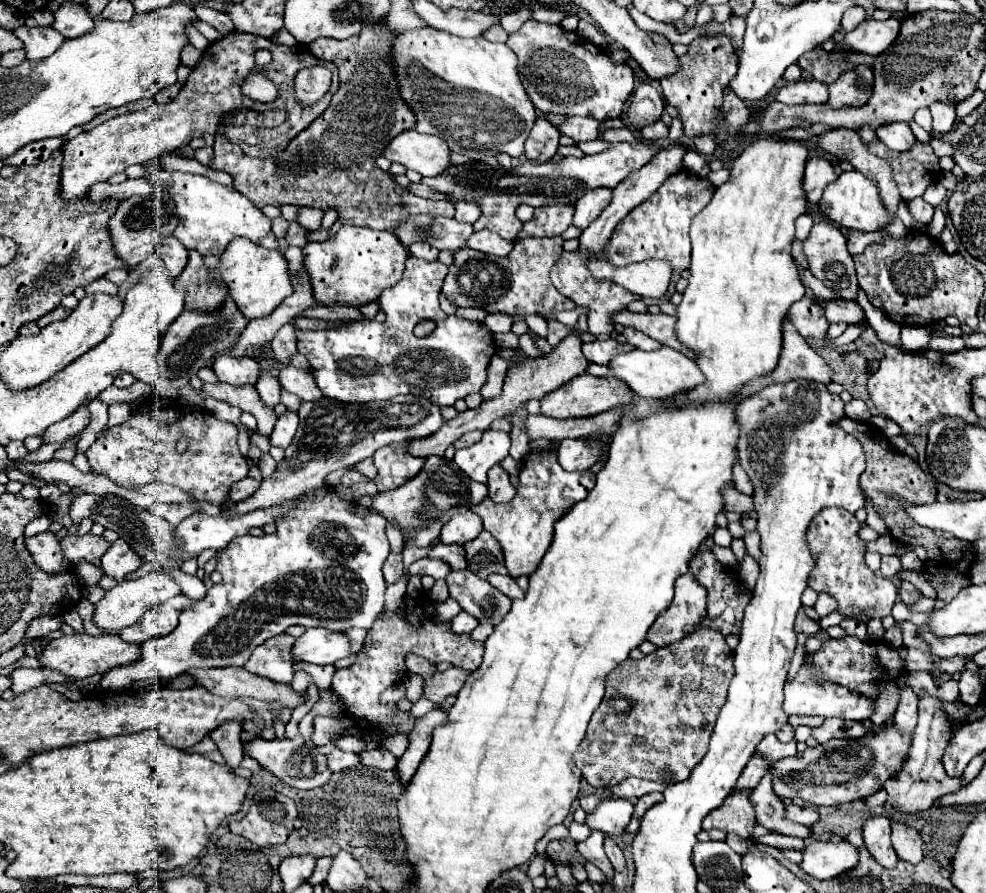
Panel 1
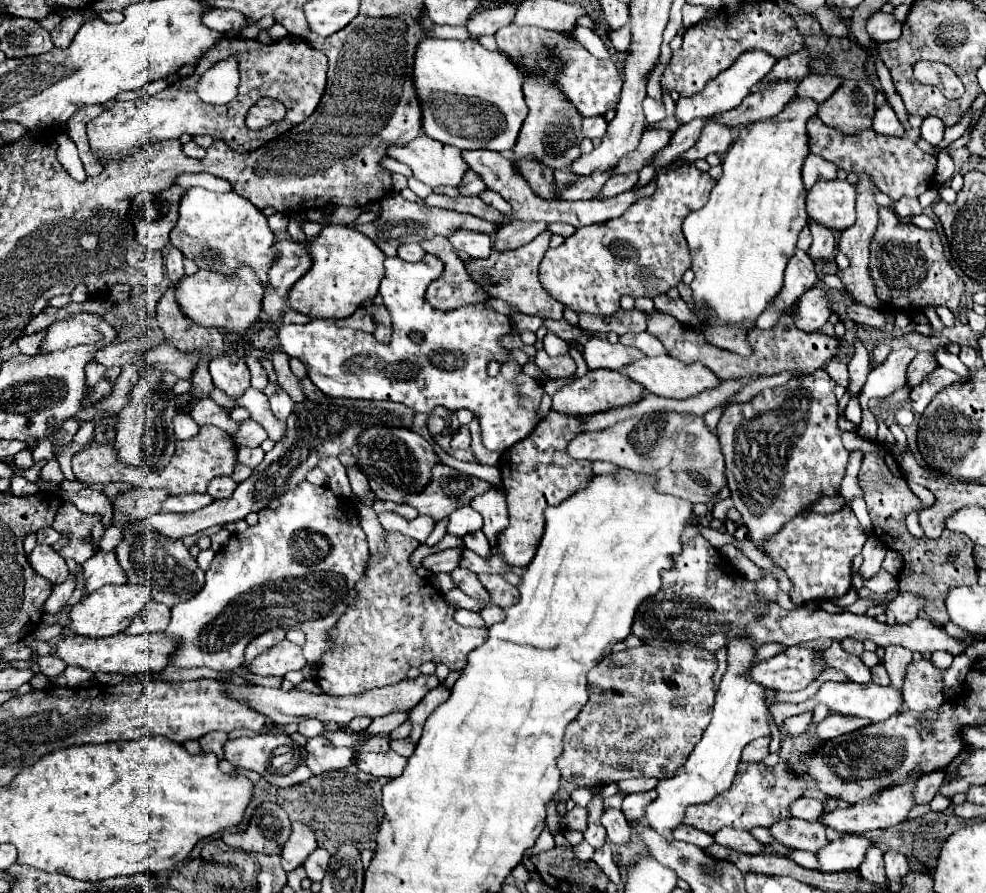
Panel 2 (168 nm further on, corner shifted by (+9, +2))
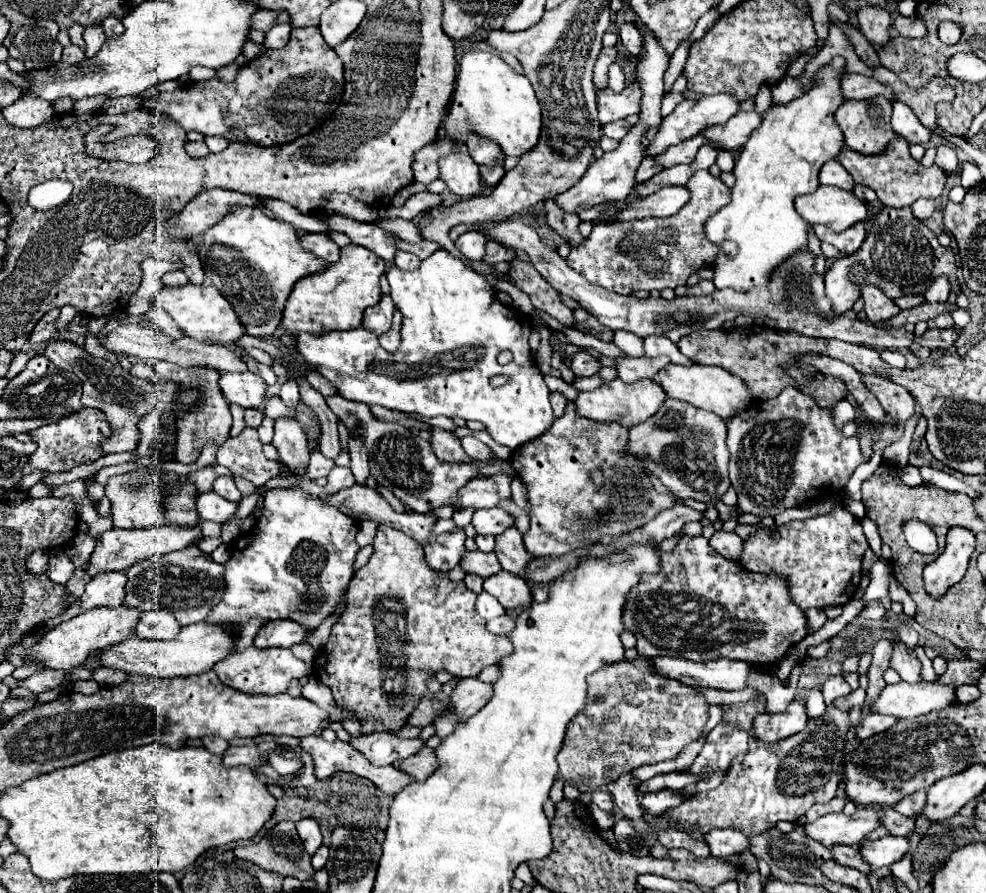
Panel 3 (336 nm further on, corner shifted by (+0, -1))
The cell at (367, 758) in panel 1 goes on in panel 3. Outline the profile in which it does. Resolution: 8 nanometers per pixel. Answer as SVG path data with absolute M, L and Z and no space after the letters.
M423 748L421 752L417 752L415 756L411 756L411 758L407 758L407 760L401 760L401 762L395 762L393 764L395 768L399 768L399 770L403 770L405 774L409 774L413 780L417 780L417 782L423 782L431 772L433 772L433 768L437 768L437 764L435 764L435 754L433 754L433 750L431 748Z

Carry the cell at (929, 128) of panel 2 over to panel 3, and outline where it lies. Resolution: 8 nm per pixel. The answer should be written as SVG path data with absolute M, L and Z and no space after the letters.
M939 144L939 146L937 146L937 158L935 158L935 162L937 162L943 170L947 170L947 172L955 172L957 166L959 166L957 154L955 154L955 150L953 150L949 144Z

